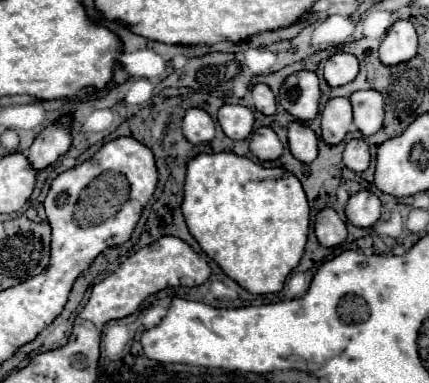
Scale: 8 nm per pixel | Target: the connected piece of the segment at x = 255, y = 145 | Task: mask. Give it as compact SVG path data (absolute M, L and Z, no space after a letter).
M261 127L261 129L253 131L249 149L259 161L275 161L283 155L283 145L281 145L279 137L275 135L275 131L269 127Z

